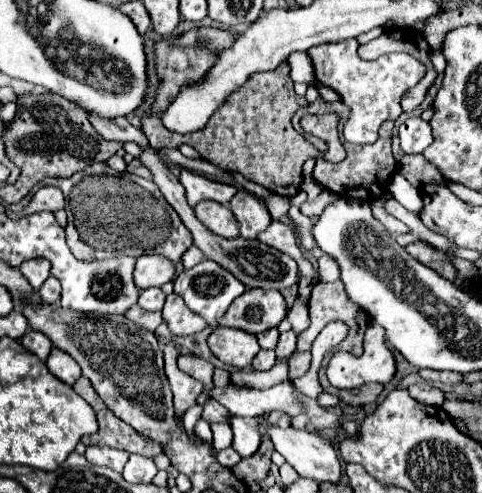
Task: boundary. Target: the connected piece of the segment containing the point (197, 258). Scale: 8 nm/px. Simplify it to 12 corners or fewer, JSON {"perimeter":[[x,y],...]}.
{"perimeter":[[191,246],[183,256],[183,266],[193,268],[203,260],[203,252]]}

